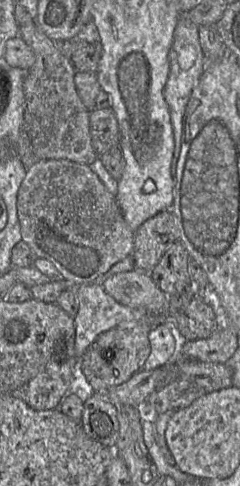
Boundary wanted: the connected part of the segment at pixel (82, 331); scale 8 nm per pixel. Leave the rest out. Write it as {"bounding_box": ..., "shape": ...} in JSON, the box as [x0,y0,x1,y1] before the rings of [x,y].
{"bounding_box":[74,283,151,360],"shape":[[[89,283],[74,288],[79,311],[74,318],[76,328],[75,350],[78,360],[85,354],[97,336],[124,321],[151,316],[143,309],[128,307],[109,295],[102,284]]]}

